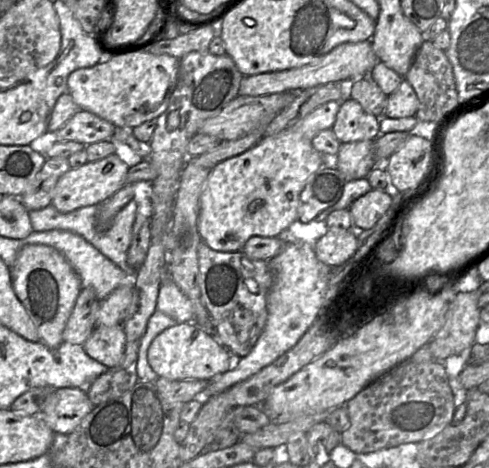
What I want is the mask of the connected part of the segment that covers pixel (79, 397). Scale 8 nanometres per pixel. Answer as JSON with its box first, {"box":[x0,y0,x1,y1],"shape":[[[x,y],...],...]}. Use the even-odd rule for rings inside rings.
{"box":[34,388,94,435],"shape":[[[62,388],[56,389],[46,401],[46,406],[41,414],[35,414],[34,416],[40,416],[54,433],[69,435],[94,408],[85,390],[81,388]]]}

